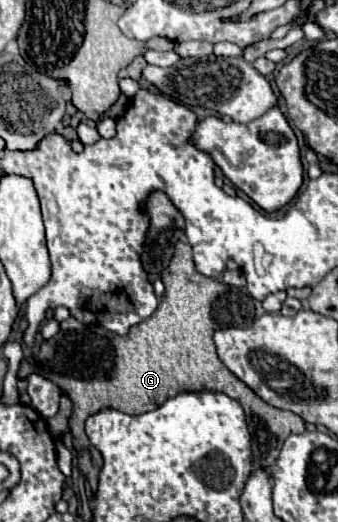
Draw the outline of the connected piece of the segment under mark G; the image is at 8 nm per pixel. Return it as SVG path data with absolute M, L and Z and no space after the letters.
M179 242L175 246L175 256L171 258L161 278L167 282L165 296L161 298L159 308L151 318L133 326L127 336L111 334L109 330L99 326L83 328L79 332L59 330L55 338L43 342L39 352L23 360L19 368L19 376L39 372L69 394L73 402L69 428L73 434L73 444L79 450L79 468L91 482L93 492L97 488L99 472L103 468L103 458L95 448L91 448L83 426L87 416L93 416L95 412L99 412L99 408L111 406L125 414L137 416L143 412L153 412L159 404L163 404L163 400L169 400L179 392L197 392L203 388L211 392L225 392L227 396L243 404L247 424L253 430L251 450L253 466L257 468L275 466L285 438L289 434L305 432L305 422L301 420L301 416L265 404L239 378L231 376L231 372L227 372L227 368L221 364L219 356L215 356L213 332L221 322L225 322L225 316L221 316L219 322L213 320L215 310L231 310L233 324L253 322L253 298L249 294L241 294L239 288L225 286L199 274L193 264L193 250L185 242Z

